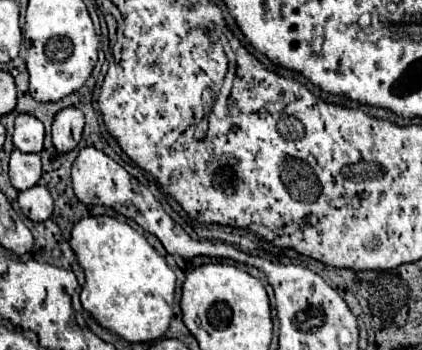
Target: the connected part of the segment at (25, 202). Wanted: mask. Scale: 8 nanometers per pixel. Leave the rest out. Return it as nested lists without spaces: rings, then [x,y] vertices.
[[[33,185],[31,189],[25,189],[19,193],[19,207],[23,209],[23,215],[31,221],[45,221],[51,217],[53,211],[53,199],[45,185]]]

